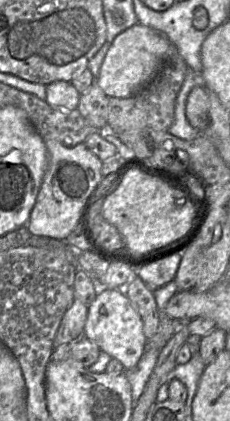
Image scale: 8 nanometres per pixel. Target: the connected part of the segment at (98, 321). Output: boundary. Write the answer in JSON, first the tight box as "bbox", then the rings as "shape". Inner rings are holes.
{"bbox":[83,289,147,371],"shape":[[[106,289],[96,295],[88,306],[83,336],[96,343],[101,351],[120,361],[126,371],[137,366],[147,342],[141,317],[132,306],[124,289]]]}

